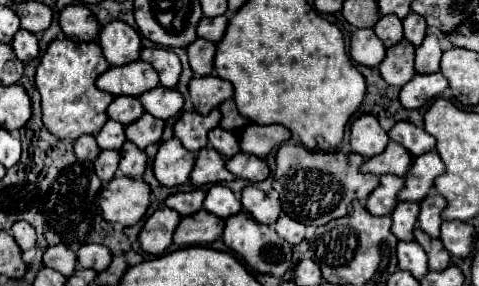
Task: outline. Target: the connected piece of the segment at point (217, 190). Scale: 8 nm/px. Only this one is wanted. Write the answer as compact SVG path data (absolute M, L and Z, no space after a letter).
M215 184L207 190L207 196L205 196L205 202L203 202L203 208L215 216L221 216L221 218L227 218L227 216L233 216L235 212L241 212L241 202L233 196L233 192L227 188L227 186L221 186L221 184Z

